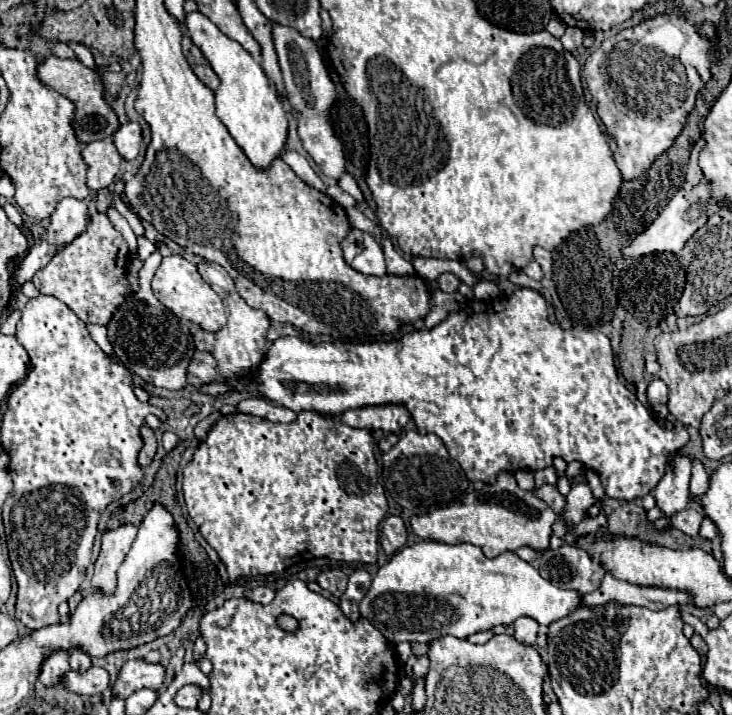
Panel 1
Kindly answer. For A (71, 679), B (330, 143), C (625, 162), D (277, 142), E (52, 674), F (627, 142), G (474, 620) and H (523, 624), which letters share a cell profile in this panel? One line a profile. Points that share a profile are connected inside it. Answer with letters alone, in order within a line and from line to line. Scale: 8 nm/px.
A
B
C F
D
E
G
H

